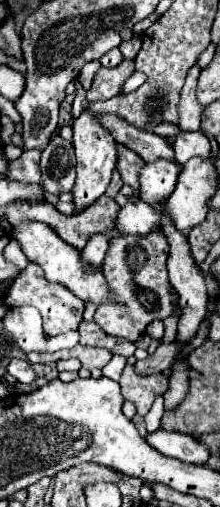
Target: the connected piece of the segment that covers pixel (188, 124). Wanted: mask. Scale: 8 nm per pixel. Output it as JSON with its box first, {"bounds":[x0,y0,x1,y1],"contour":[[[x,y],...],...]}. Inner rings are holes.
{"bounds":[177,65,201,131],"contour":[[[195,65],[189,75],[187,75],[187,81],[181,89],[181,99],[177,103],[179,107],[179,121],[177,121],[177,127],[179,131],[199,131],[199,125],[201,125],[201,107],[195,99],[195,87],[197,87],[197,79],[199,79],[199,67]]]}

